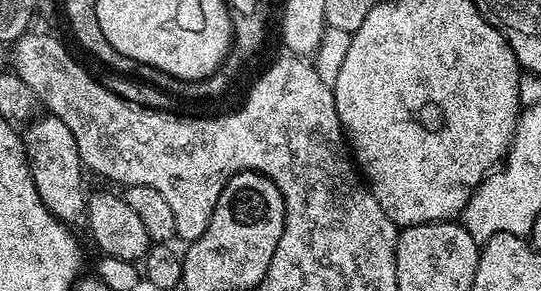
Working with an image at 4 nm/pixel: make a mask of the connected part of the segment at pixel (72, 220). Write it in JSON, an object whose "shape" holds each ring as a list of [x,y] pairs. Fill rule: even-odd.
{"shape":[[[51,114],[32,120],[23,133],[25,152],[30,159],[32,179],[36,192],[50,213],[66,226],[76,227],[86,220],[88,212],[87,190],[83,187],[85,174],[75,135],[71,129]]]}

